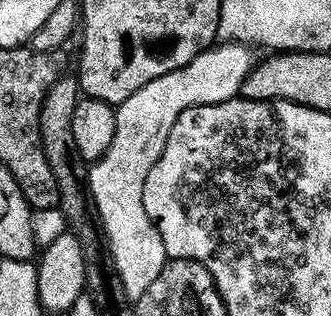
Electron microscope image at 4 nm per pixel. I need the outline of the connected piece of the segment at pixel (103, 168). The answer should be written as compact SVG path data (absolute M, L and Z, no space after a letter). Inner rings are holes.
M238 42L212 45L210 50L203 50L189 64L149 80L145 88L137 88L133 96L118 103L115 119L117 132L113 132L113 144L90 167L85 181L89 187L91 201L99 213L103 224L106 245L115 262L115 271L123 282L125 292L132 300L139 298L153 280L157 272L168 262L165 244L161 244L161 232L149 220L145 212L143 189L145 176L149 168L161 156L165 140L177 116L194 106L217 104L239 94L245 76L249 76L252 66L256 65L252 47ZM223 45L223 46L219 46Z

